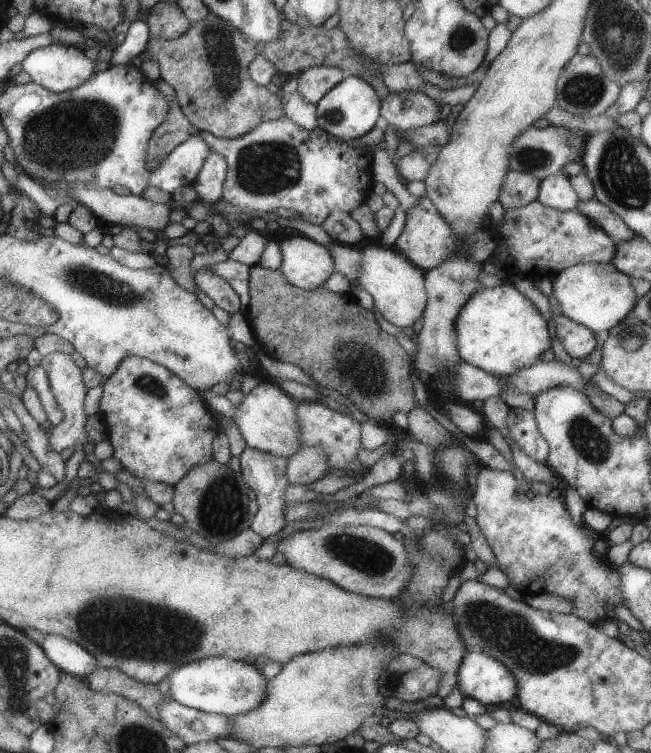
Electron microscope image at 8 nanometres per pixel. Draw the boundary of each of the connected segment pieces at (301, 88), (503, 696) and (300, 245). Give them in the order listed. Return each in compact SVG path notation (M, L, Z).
M311 67L295 76L296 91L303 100L317 104L328 90L346 76L346 73L335 67Z
M465 653L456 670L456 687L463 697L475 699L488 708L509 704L517 685L499 661L485 653Z
M295 233L279 242L282 261L279 270L289 284L310 291L321 287L333 273L328 248L303 234Z

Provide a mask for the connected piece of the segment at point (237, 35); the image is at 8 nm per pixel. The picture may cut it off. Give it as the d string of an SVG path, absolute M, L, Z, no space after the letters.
M207 13L202 19L190 23L179 38L165 40L150 37L146 50L139 55L142 61L155 62L164 80L176 94L182 113L199 131L207 131L213 136L234 139L243 136L252 128L265 121L278 119L283 115L282 102L278 94L271 94L264 86L255 84L248 73L250 62L260 54L259 46L236 29L231 23Z

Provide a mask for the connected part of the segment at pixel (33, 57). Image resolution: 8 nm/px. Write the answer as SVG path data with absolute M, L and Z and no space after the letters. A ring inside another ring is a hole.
M56 42L29 51L20 63L21 70L25 71L34 83L40 84L52 93L80 87L99 71L96 62L87 58L77 45L64 46Z

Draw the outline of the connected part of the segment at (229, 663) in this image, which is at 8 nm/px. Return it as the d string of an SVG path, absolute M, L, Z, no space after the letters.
M207 657L178 666L167 676L168 694L173 701L206 713L234 717L256 709L266 697L267 681L252 663L227 657Z

